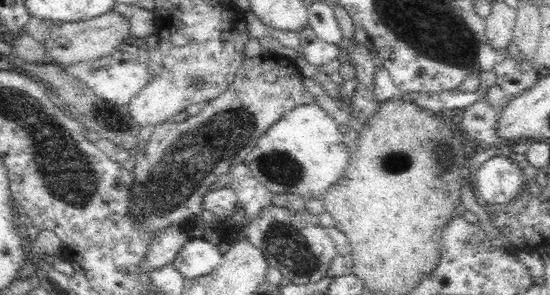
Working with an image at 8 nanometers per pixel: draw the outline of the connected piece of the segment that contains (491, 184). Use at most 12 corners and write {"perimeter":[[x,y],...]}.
{"perimeter":[[492,157],[475,173],[488,204],[518,199],[524,174],[510,157]]}

